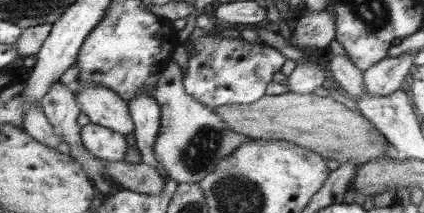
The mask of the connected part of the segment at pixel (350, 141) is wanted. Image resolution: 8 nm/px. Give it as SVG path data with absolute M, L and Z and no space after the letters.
M288 90L278 96L266 95L250 104L220 106L215 110L233 131L251 139L287 139L316 151L338 163L366 164L387 156L387 138L363 116L332 96L316 93L297 93Z

